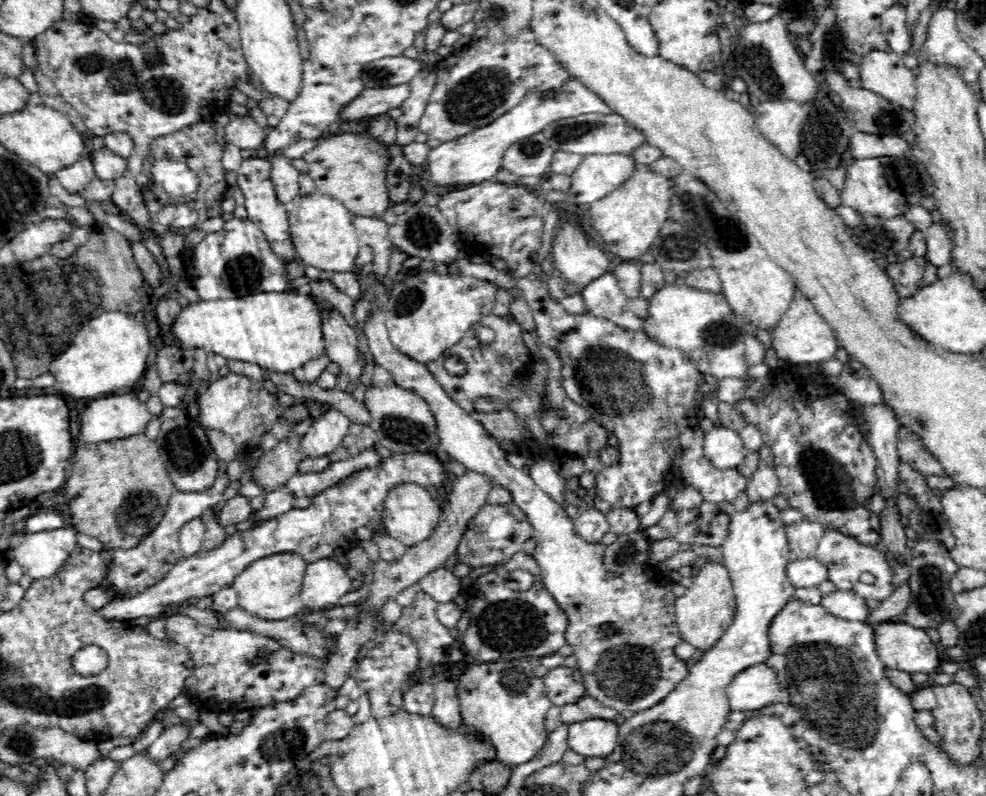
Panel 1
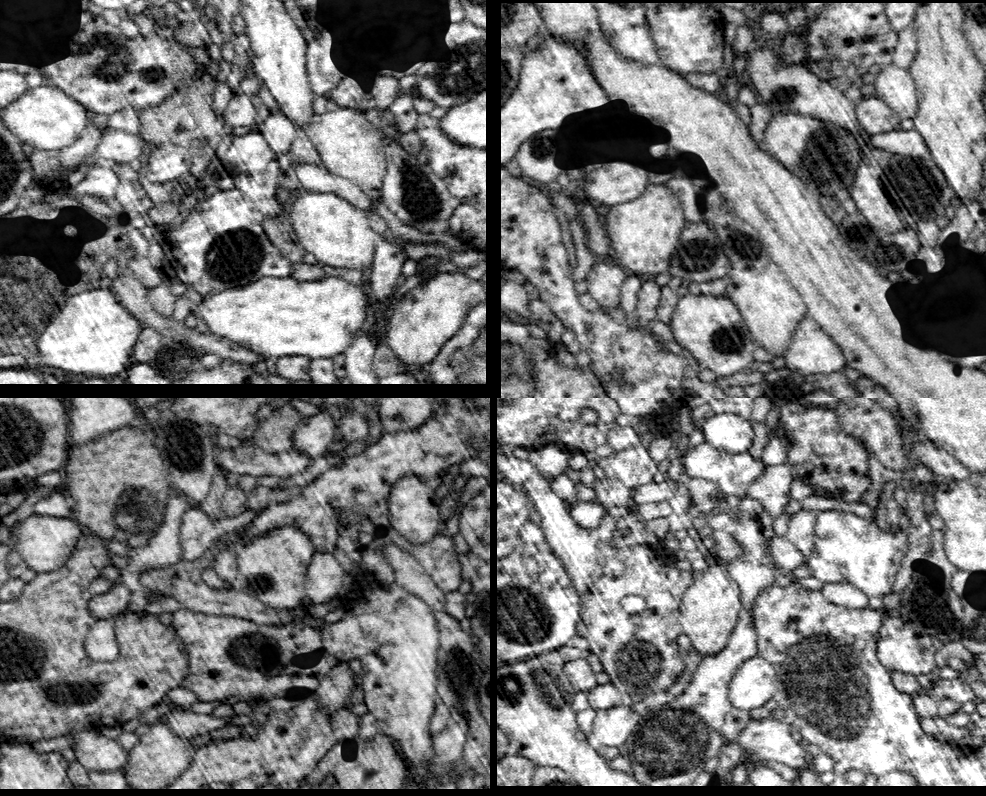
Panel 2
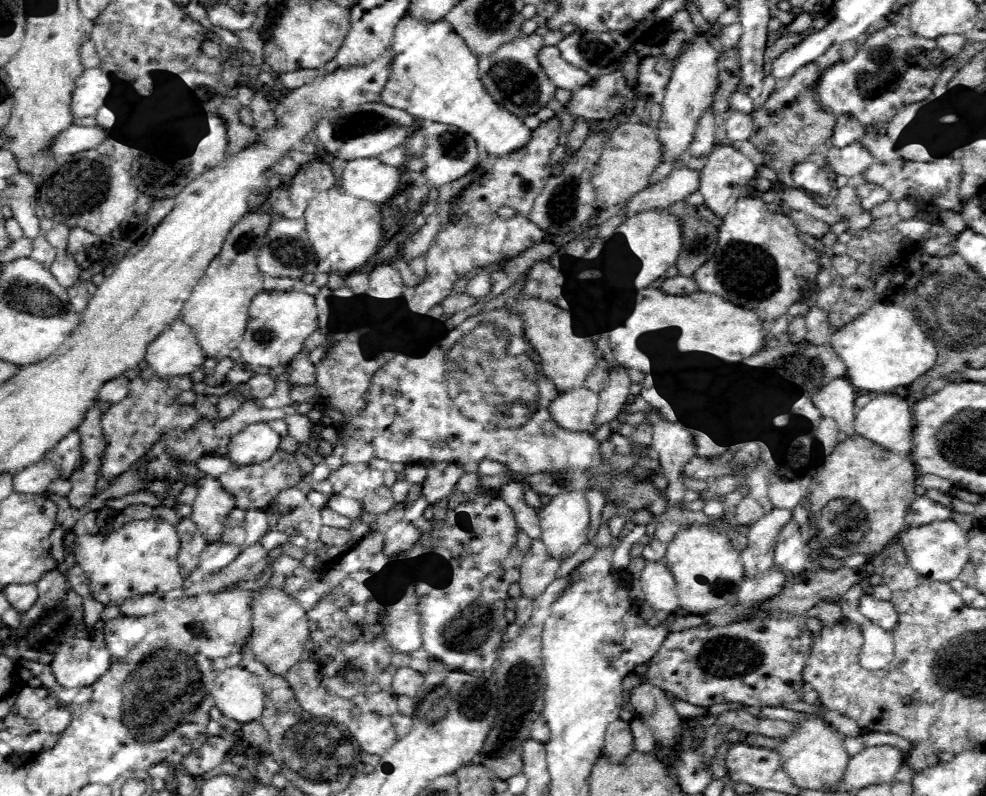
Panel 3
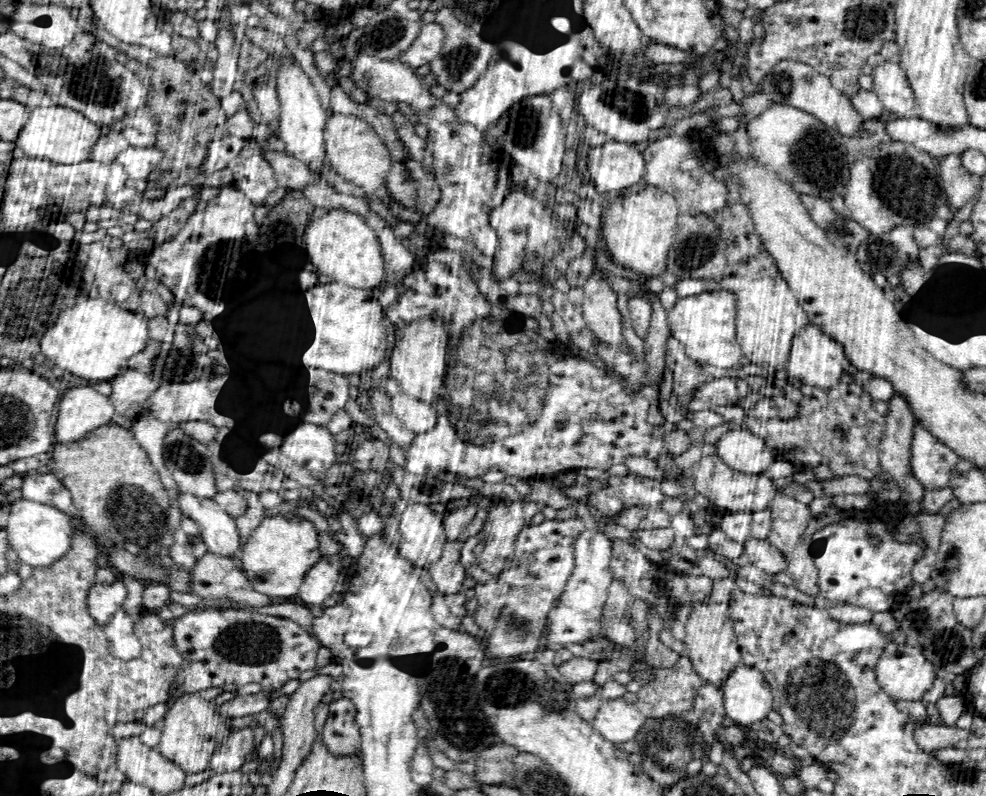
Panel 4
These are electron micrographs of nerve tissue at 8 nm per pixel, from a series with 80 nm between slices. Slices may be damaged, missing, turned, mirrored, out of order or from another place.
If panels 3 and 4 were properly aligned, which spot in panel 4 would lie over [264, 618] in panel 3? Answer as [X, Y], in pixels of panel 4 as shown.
[726, 620]

